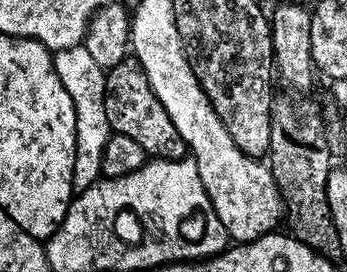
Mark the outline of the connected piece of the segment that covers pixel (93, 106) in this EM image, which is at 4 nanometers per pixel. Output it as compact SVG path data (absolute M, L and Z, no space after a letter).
M83 46L76 48L64 48L62 52L56 53L53 58L53 65L59 74L59 78L63 82L63 86L67 90L67 94L71 94L71 102L75 106L75 166L73 167L73 186L74 189L90 188L96 180L102 179L101 163L103 162L103 150L107 146L111 129L107 122L107 110L105 109L105 77L106 69L99 66L99 62L95 62L95 58L91 58L91 54L87 54L87 50Z

